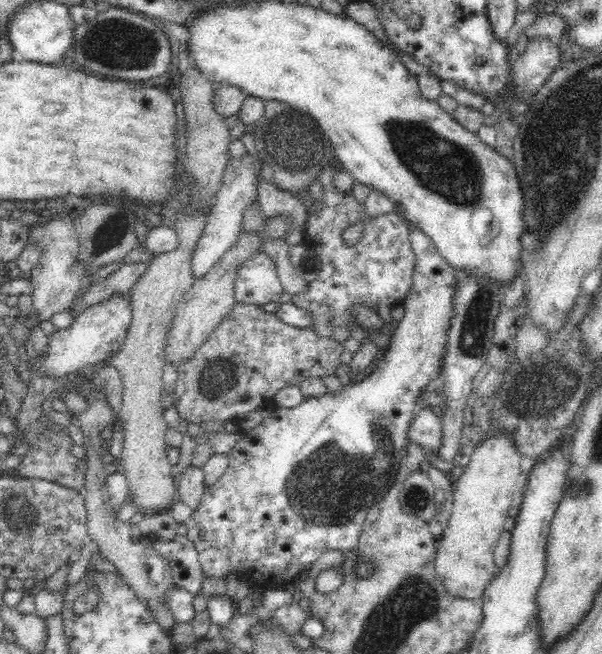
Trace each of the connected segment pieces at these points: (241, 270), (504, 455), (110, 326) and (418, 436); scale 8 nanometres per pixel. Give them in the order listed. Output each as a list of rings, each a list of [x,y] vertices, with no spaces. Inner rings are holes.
[[[263,250],[250,255],[237,268],[233,285],[235,301],[240,304],[280,303],[285,292],[274,261]]]
[[[502,431],[490,433],[489,437],[475,448],[462,476],[457,481],[453,481],[452,512],[443,534],[438,539],[435,571],[442,579],[446,590],[456,597],[472,599],[473,601],[481,600],[486,586],[495,577],[496,572],[493,570],[496,570],[496,565],[493,550],[497,547],[500,535],[504,530],[503,524],[506,522],[508,510],[512,506],[514,488],[523,477],[520,466],[522,455],[518,453],[514,444],[513,439],[510,439]]]
[[[128,292],[112,294],[110,298],[92,304],[90,308],[82,310],[82,314],[74,317],[70,328],[64,330],[57,328],[54,334],[49,335],[46,358],[38,356],[38,373],[50,375],[54,379],[62,379],[84,367],[106,363],[106,360],[110,360],[120,352],[132,322],[131,318],[131,296]]]
[[[428,408],[416,411],[412,424],[409,426],[407,440],[418,443],[424,451],[425,459],[441,472],[449,474],[454,464],[439,458],[439,448],[442,440],[442,423],[439,411]]]

